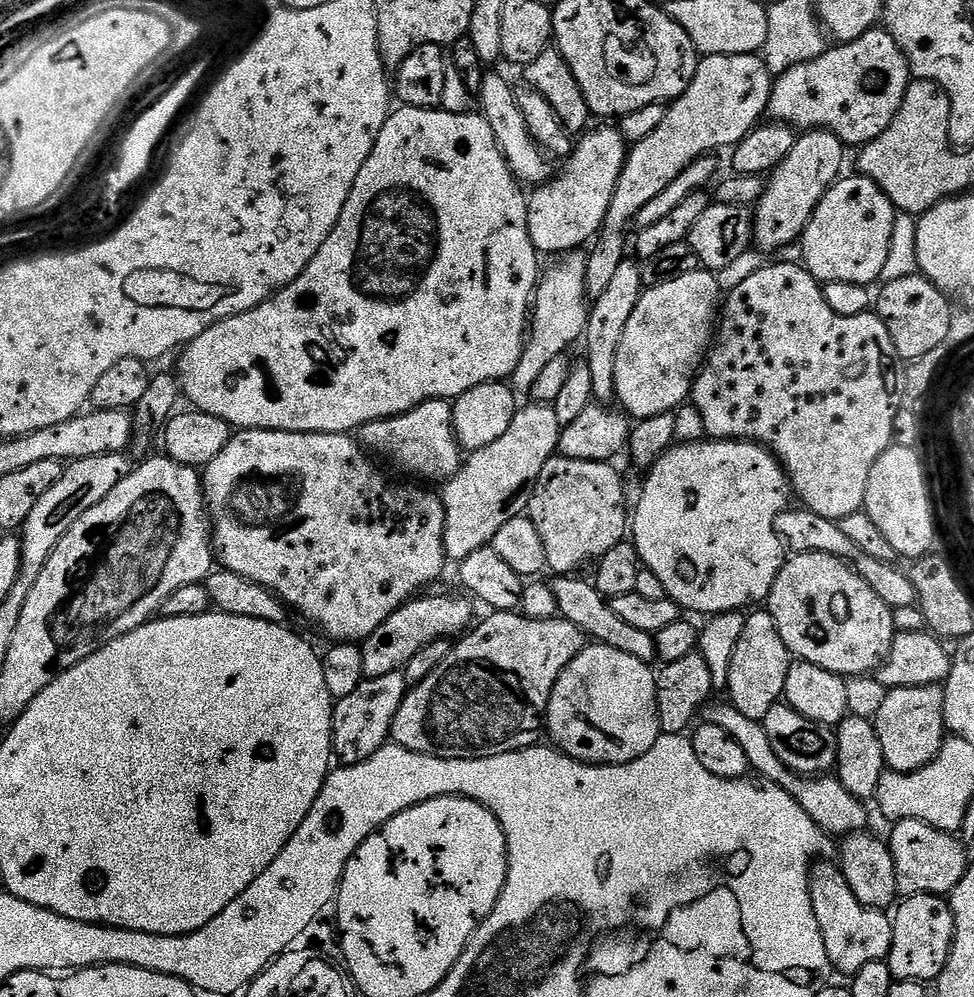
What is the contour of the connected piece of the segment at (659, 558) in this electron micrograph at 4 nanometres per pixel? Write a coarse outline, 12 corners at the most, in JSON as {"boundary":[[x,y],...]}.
{"boundary":[[751,440],[677,443],[630,540],[685,613],[763,605],[792,485]]}

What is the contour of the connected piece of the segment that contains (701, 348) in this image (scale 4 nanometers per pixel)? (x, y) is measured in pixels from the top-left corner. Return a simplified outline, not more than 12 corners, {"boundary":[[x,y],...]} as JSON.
{"boundary":[[707,270],[640,293],[614,362],[633,421],[691,397],[721,308]]}

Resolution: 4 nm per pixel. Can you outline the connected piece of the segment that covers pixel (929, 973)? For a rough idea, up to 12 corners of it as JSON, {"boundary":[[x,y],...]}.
{"boundary":[[951,903],[895,905],[892,979],[939,981],[956,937]]}

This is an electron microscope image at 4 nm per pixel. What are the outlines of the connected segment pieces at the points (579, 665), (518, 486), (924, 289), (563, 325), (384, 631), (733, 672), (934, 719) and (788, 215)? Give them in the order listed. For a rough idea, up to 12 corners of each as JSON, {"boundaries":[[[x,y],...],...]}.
{"boundaries":[[[589,643],[546,732],[583,764],[634,762],[662,734],[656,672]],[[552,405],[517,407],[502,438],[442,491],[444,555],[489,547],[557,455]],[[919,274],[879,289],[874,311],[911,362],[950,331],[953,305]],[[543,273],[510,377],[531,393],[538,374],[585,335],[586,274]],[[456,596],[409,600],[363,641],[365,677],[401,671],[422,646],[459,637]],[[766,610],[744,617],[727,699],[762,722],[794,657]],[[889,688],[874,725],[885,765],[917,772],[946,739],[944,689]],[[833,132],[797,135],[767,177],[750,236],[761,253],[795,245],[841,179]]]}

